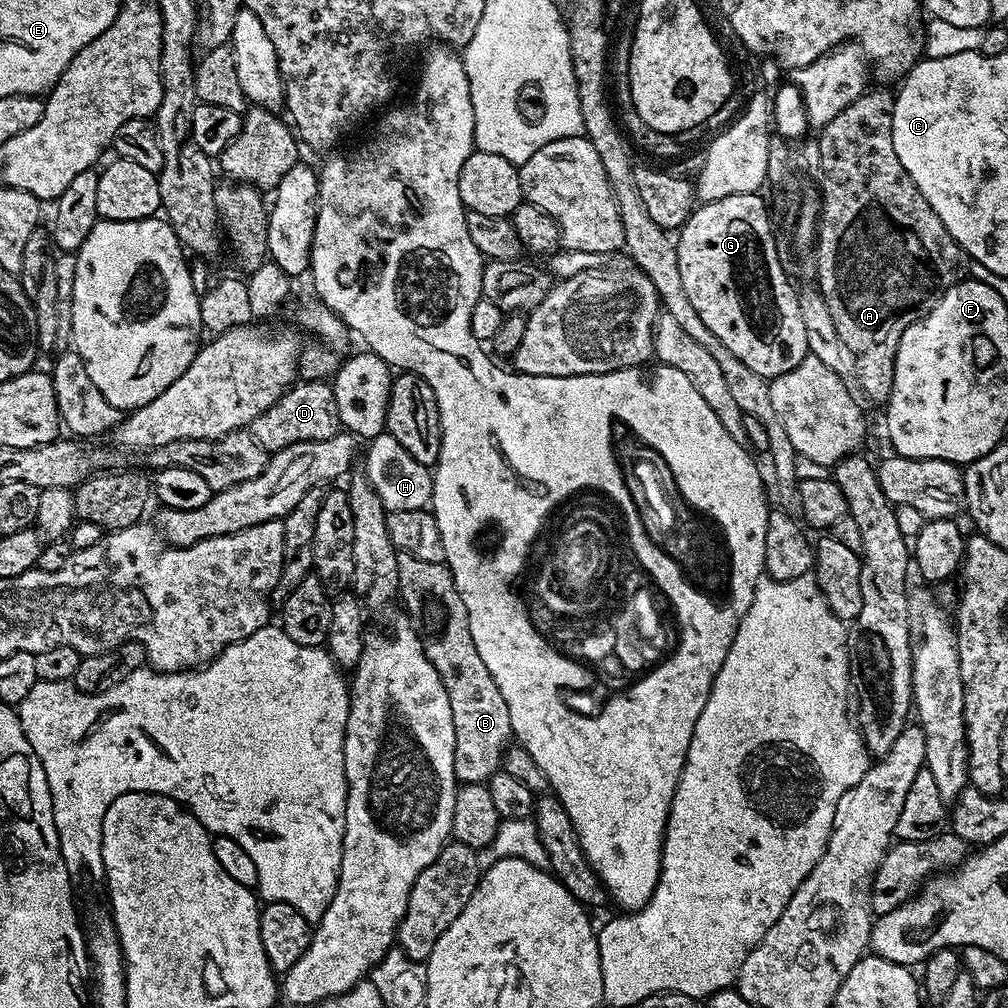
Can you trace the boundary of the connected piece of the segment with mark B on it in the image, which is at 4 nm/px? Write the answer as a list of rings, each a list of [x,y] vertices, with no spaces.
[[[397,551],[398,558],[398,593],[399,603],[404,603],[408,611],[411,627],[420,635],[426,658],[438,670],[442,682],[446,686],[446,694],[450,698],[450,714],[454,718],[454,770],[460,784],[483,784],[501,771],[504,754],[513,739],[510,726],[510,710],[506,710],[506,698],[502,698],[502,690],[490,678],[490,670],[486,670],[486,662],[482,662],[482,654],[478,654],[478,646],[474,646],[474,638],[470,638],[470,618],[466,614],[466,602],[462,602],[462,594],[452,577],[447,563],[422,562],[422,558],[414,558],[414,554]]]

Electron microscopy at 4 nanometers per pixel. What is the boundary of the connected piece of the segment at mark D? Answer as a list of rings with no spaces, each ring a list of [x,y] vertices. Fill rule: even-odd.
[[[301,379],[284,392],[282,398],[270,406],[270,410],[262,410],[262,414],[254,418],[250,431],[270,454],[298,442],[322,442],[322,438],[334,438],[334,434],[342,429],[338,418],[338,402],[334,402],[331,383],[327,379]]]

